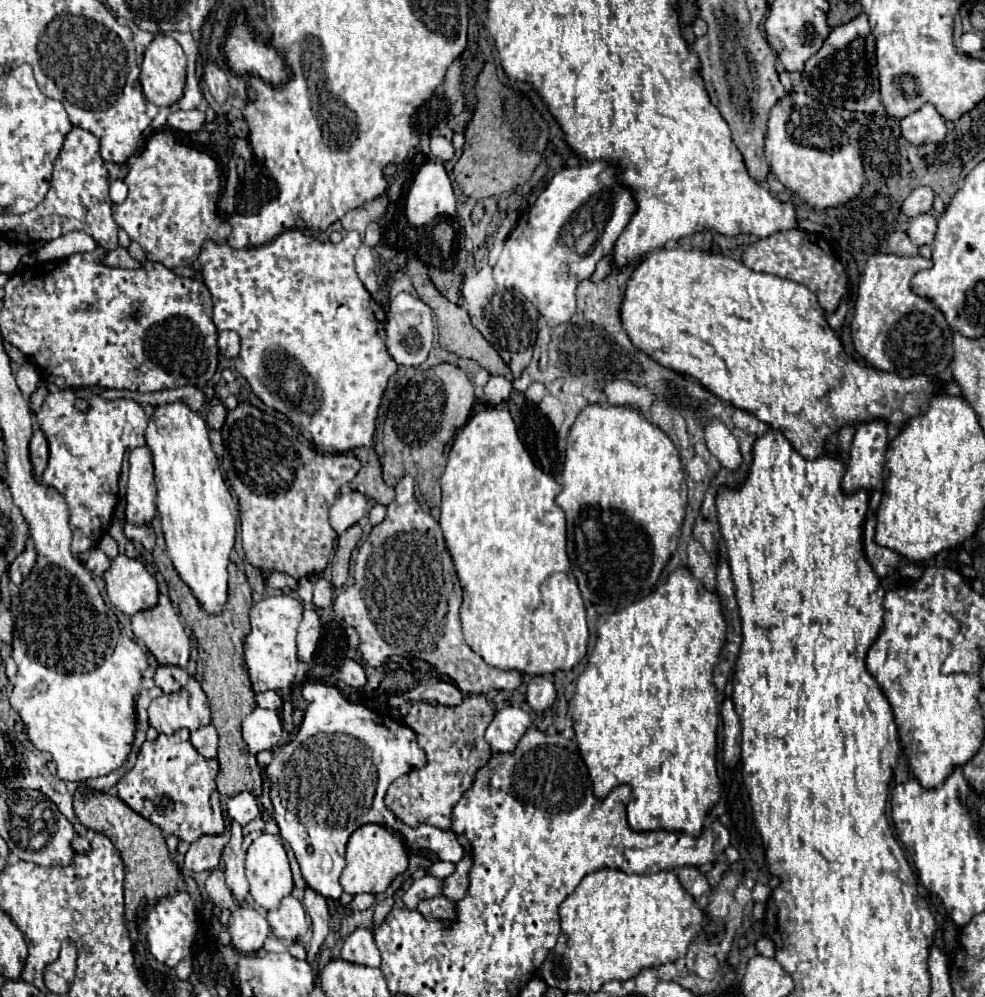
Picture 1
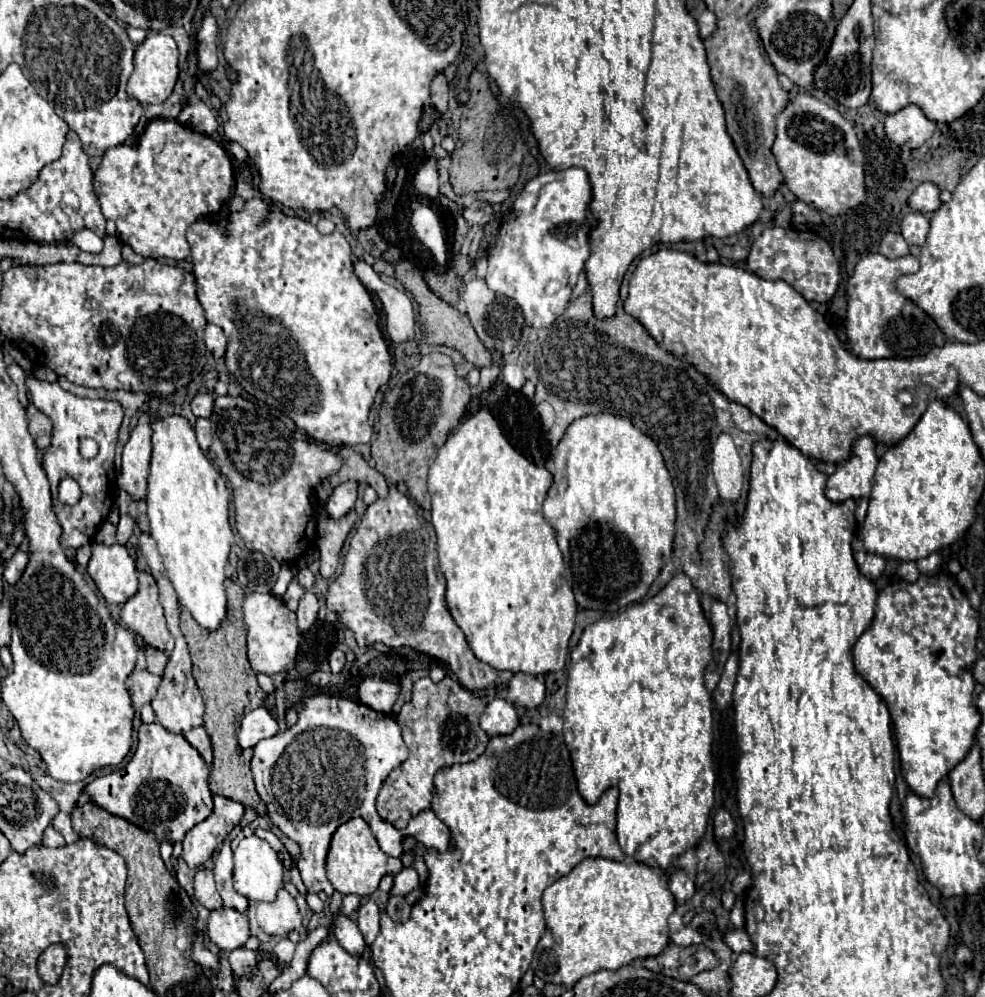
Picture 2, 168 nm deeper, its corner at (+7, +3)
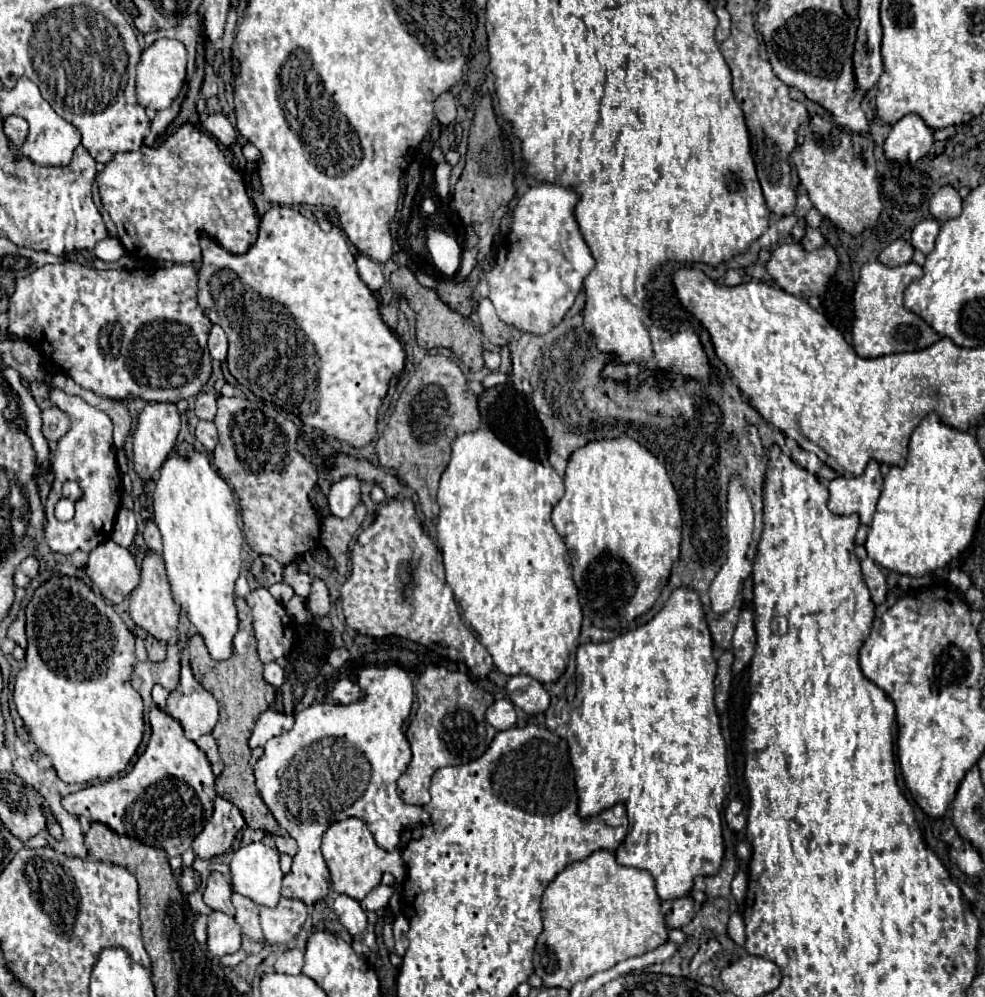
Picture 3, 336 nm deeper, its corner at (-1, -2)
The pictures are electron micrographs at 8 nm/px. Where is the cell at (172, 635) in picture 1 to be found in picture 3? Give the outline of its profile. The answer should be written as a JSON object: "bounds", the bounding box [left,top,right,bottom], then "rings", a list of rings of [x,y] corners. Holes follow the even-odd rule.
{"bounds":[130,550,178,642],"rings":[[[152,550],[146,552],[140,568],[140,584],[136,590],[130,594],[130,616],[136,626],[146,630],[150,636],[154,636],[160,642],[176,642],[178,636],[178,606],[172,600],[170,594],[170,584],[166,580],[166,570],[164,570],[164,560],[160,554],[152,554]]]}

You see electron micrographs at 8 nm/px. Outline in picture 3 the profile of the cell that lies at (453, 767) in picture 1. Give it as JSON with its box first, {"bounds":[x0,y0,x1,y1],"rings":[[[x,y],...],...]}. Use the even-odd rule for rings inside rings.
{"bounds":[398,660,496,806],"rings":[[[450,660],[426,664],[416,682],[418,712],[406,730],[406,738],[412,748],[412,760],[406,772],[398,778],[400,798],[412,806],[424,806],[430,802],[428,786],[432,774],[438,768],[466,764],[474,758],[480,758],[496,734],[496,730],[484,718],[486,708],[494,702],[492,694],[482,690],[466,672],[450,672],[448,664]]]}

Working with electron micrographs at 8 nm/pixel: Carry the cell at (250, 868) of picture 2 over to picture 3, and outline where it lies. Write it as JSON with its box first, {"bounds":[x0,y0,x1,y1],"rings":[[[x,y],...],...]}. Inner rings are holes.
{"bounds":[230,842,282,906],"rings":[[[252,842],[234,852],[234,858],[230,862],[230,882],[232,890],[240,892],[242,896],[254,900],[258,906],[276,906],[280,900],[280,886],[282,886],[282,870],[278,862],[278,854],[274,848],[270,848],[264,842]]]}

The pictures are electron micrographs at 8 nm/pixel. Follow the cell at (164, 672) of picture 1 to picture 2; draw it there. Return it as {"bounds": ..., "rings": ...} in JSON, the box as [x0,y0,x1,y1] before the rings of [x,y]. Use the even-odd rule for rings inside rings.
{"bounds":[146,647,168,675],"rings":[[[146,647],[146,659],[148,659],[148,671],[150,673],[154,673],[154,675],[164,673],[166,663],[168,663],[168,653],[152,649],[152,647]]]}

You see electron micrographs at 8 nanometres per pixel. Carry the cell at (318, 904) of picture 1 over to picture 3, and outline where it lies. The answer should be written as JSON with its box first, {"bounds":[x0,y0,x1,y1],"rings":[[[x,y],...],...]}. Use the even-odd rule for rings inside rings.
{"bounds":[274,836,298,856],"rings":[[[276,836],[274,838],[274,846],[280,850],[280,852],[284,852],[284,854],[288,854],[288,856],[294,856],[296,852],[298,852],[298,846],[296,846],[296,840],[294,838],[284,838],[284,836]]]}

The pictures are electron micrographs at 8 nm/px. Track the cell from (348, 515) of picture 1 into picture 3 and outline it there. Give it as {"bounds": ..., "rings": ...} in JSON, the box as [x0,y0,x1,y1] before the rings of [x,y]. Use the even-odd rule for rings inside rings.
{"bounds":[328,478,360,518],"rings":[[[342,478],[340,482],[330,486],[328,508],[332,516],[348,518],[358,502],[360,502],[360,480],[358,478]]]}

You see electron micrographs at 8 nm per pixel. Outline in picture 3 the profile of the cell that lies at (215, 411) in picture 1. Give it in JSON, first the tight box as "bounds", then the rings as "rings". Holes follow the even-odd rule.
{"bounds":[194,392,216,420],"rings":[[[200,392],[196,396],[196,408],[194,408],[196,416],[200,420],[212,420],[216,416],[216,394],[210,392]]]}

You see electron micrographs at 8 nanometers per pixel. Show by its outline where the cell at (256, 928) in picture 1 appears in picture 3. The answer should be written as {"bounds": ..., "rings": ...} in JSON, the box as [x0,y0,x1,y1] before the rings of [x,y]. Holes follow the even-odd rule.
{"bounds":[206,912,242,956],"rings":[[[210,912],[208,914],[208,938],[206,938],[206,950],[212,956],[226,956],[236,950],[240,950],[242,942],[242,930],[238,922],[224,914],[224,912]]]}

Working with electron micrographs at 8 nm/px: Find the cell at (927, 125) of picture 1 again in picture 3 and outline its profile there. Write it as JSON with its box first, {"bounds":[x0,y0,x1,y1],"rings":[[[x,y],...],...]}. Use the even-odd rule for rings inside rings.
{"bounds":[884,114,932,162],"rings":[[[908,114],[892,126],[884,142],[884,156],[888,160],[916,162],[928,154],[932,144],[932,128],[928,128],[920,116]]]}

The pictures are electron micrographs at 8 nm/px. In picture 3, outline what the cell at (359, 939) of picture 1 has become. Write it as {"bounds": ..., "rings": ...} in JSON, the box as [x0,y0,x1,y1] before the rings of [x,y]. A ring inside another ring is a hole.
{"bounds":[334,894,368,936],"rings":[[[340,894],[336,900],[334,900],[334,912],[338,916],[338,920],[344,924],[344,928],[352,934],[352,936],[358,936],[366,930],[368,926],[368,918],[366,918],[366,912],[362,910],[360,902],[346,896],[346,894]]]}

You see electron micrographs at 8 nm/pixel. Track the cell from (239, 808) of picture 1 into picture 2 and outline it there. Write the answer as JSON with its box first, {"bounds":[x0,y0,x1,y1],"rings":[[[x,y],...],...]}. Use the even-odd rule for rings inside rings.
{"bounds":[182,797,244,867],"rings":[[[214,797],[214,811],[208,819],[190,829],[184,837],[182,859],[188,867],[202,867],[214,853],[220,841],[226,839],[230,829],[234,829],[244,815],[244,805],[228,797]]]}

